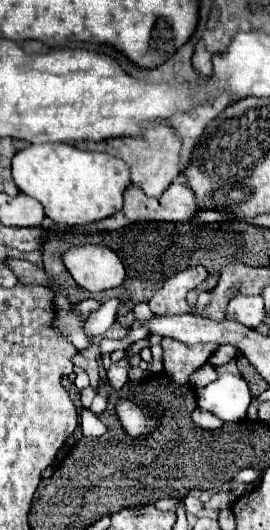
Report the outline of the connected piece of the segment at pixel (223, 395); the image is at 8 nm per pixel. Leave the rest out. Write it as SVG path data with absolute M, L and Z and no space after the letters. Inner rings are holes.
M223 373L211 385L197 389L197 405L225 423L243 421L251 403L249 387L241 375Z

